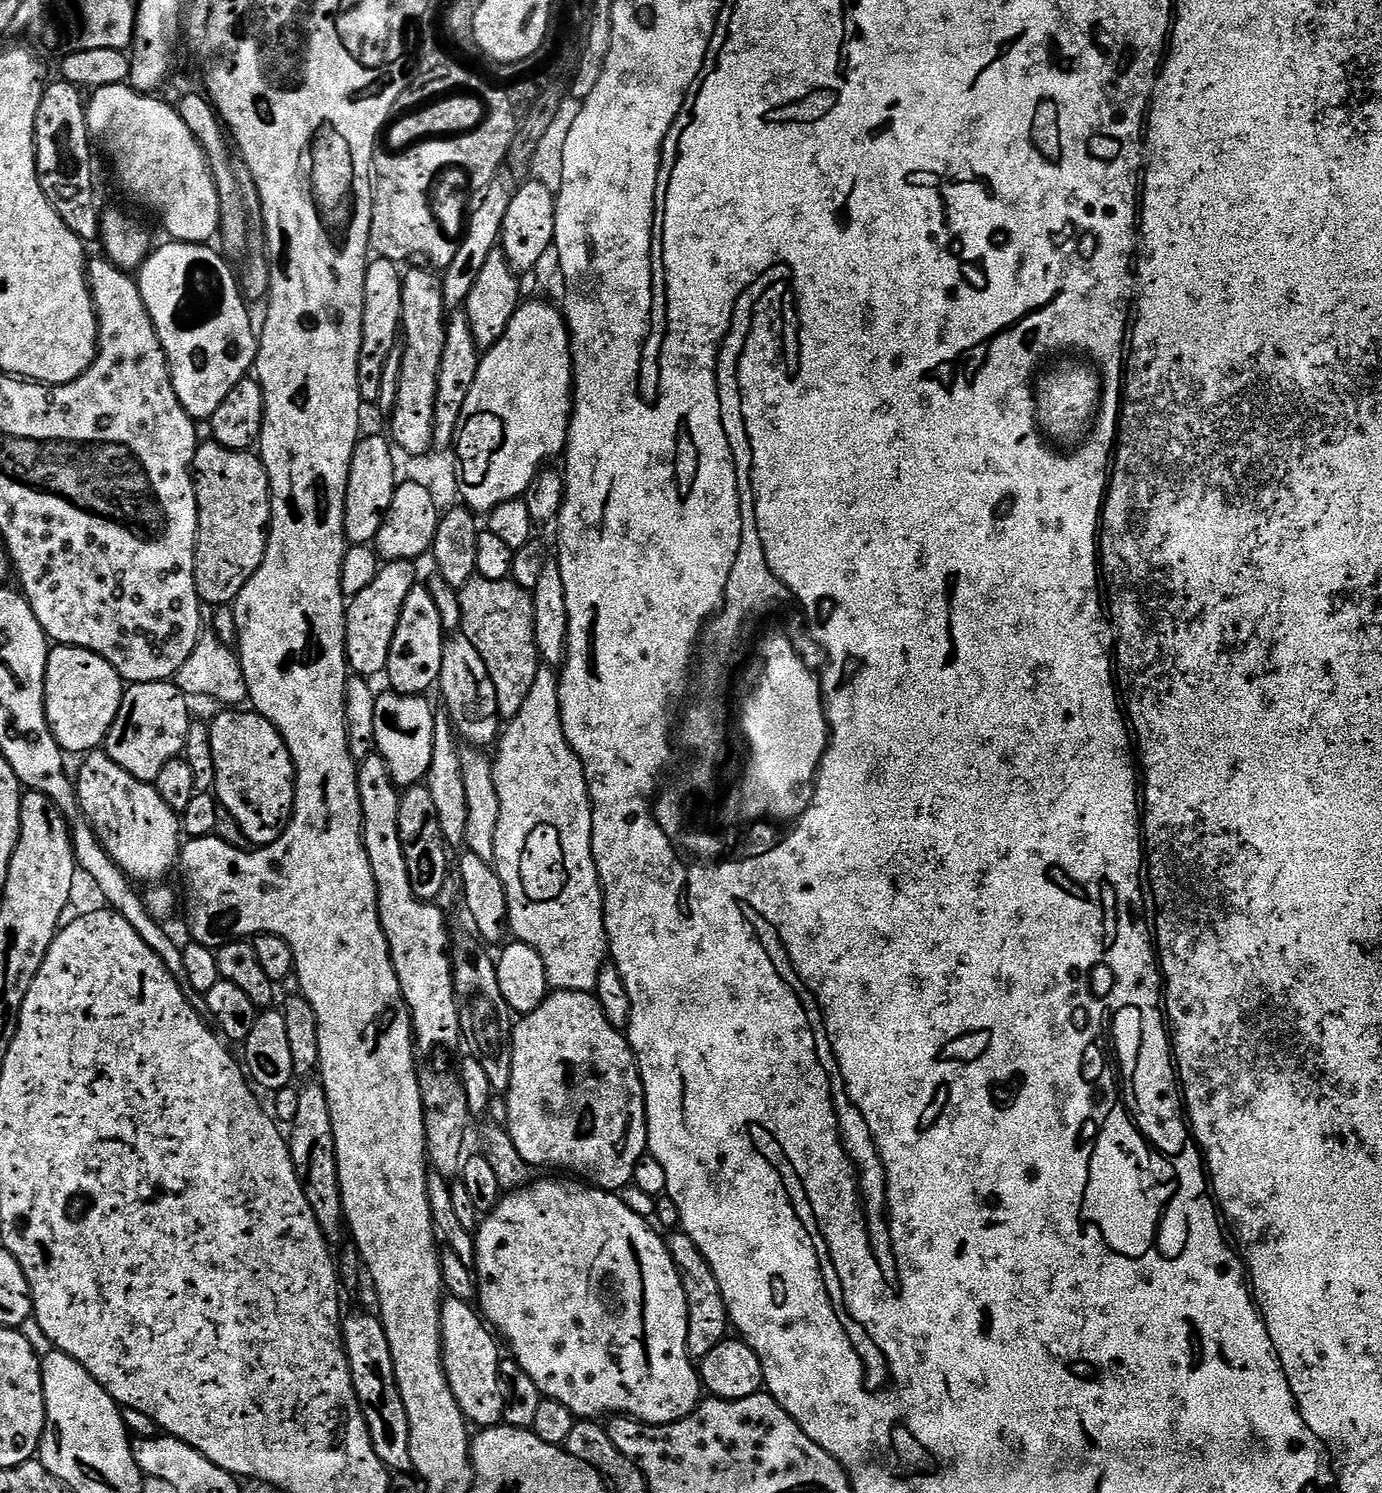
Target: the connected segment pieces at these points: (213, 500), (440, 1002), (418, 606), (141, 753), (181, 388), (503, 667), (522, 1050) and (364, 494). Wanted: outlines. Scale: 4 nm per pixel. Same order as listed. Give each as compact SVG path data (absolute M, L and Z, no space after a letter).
M201 443L192 463L200 532L196 535L196 589L201 601L231 605L246 582L260 568L268 545L272 502L268 471L259 455L248 450Z
M369 754L365 760L359 761L356 777L362 802L364 845L376 879L376 907L380 910L380 925L386 934L390 958L398 974L400 989L408 1007L408 1013L412 1015L415 1043L421 1053L422 1051L428 1052L431 1048L461 1047L460 999L456 996L456 979L452 973L452 954L450 943L448 944L448 920L444 917L443 910L439 908L441 906L439 903L419 900L414 894L414 886L410 886L410 870L406 870L404 843L398 830L401 789L393 782L388 764L378 754Z
M418 582L410 594L406 594L406 602L402 602L402 614L398 618L398 630L394 630L394 642L390 642L386 677L392 683L389 684L391 691L400 692L403 696L419 696L439 681L446 639L440 610L438 600L432 597L430 589L423 588L423 583Z
M155 680L149 684L128 684L103 750L134 778L155 782L164 767L184 751L188 728L194 722L193 717L188 717L188 704L189 697L175 683Z
M167 243L149 252L148 259L138 269L142 302L168 359L168 372L172 376L178 402L182 402L193 421L208 422L218 406L226 402L226 394L230 394L230 390L234 390L234 386L238 386L238 382L253 371L258 332L255 327L252 329L252 316L248 313L249 305L240 290L237 273L232 273L231 266L223 260L225 257L219 251L216 253L208 244Z
M477 575L469 580L467 586L459 589L458 595L462 635L474 642L474 650L478 650L478 654L482 654L482 662L486 662L486 670L496 687L499 715L504 718L514 717L518 710L522 710L522 702L526 702L526 694L530 694L530 686L534 686L534 678L542 666L540 651L536 648L532 593L529 589L518 586L511 578L491 580Z
M551 991L549 996L539 1004L538 1010L527 1013L517 1021L512 1038L511 1086L506 1093L506 1099L508 1099L506 1102L507 1130L511 1134L514 1146L518 1146L518 1154L522 1154L524 1161L533 1169L565 1168L568 1171L565 1173L613 1194L619 1193L621 1191L619 1188L629 1187L633 1183L635 1166L648 1152L648 1119L644 1105L644 1083L640 1077L640 1067L636 1064L636 1055L628 1045L627 1035L621 1029L610 1026L602 1006L593 993Z
M368 436L357 440L354 458L350 466L350 478L346 490L346 514L344 515L344 534L353 545L371 545L382 526L384 516L396 493L396 460L392 457L393 445L389 437Z

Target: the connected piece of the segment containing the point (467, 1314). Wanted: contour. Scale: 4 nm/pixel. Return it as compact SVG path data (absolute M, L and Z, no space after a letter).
M455 1298L441 1303L440 1333L444 1343L444 1373L465 1420L480 1430L497 1427L504 1419L504 1395L500 1389L502 1353L497 1337L469 1301Z

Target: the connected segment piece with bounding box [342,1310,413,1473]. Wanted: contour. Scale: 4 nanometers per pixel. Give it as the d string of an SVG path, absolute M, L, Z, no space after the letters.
M359 1310L342 1320L344 1353L348 1356L348 1369L352 1385L360 1403L366 1426L374 1446L374 1454L393 1473L413 1471L410 1458L410 1422L402 1394L398 1390L398 1378L394 1374L394 1358L390 1354L390 1342L386 1338L384 1324L379 1315L368 1310Z

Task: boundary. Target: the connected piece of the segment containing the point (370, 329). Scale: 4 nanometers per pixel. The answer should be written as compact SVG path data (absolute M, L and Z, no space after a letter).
M376 258L369 263L362 306L362 354L358 354L358 390L365 405L375 405L382 394L382 370L390 350L398 347L402 336L402 286L404 277L397 261Z

